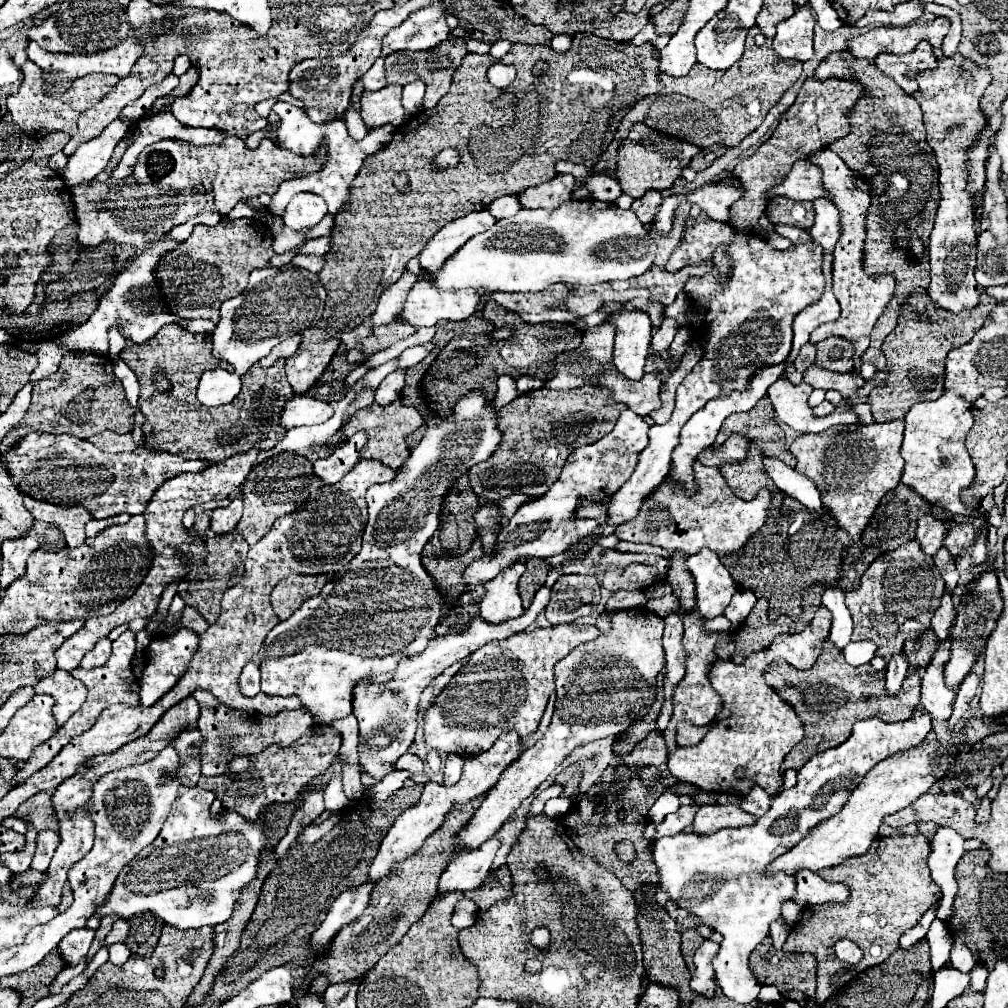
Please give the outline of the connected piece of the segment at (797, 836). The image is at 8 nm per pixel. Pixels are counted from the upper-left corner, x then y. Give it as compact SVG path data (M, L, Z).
M928 714L894 724L882 722L878 718L856 722L852 736L844 744L812 756L804 764L804 768L798 770L796 786L774 796L770 810L762 818L758 818L756 824L742 828L724 828L710 836L680 832L674 836L664 836L654 844L652 856L660 874L658 888L666 892L668 898L676 902L676 906L698 916L702 924L718 930L724 936L720 950L712 940L704 940L694 952L696 972L690 980L690 988L696 994L704 994L710 998L716 988L714 980L718 980L722 992L734 1002L752 1002L756 1000L756 996L764 1004L782 1005L785 1002L776 986L762 985L760 989L760 984L748 968L748 956L768 936L770 922L780 918L782 900L788 900L782 902L782 918L784 922L788 922L788 926L794 926L800 920L802 908L792 902L796 888L794 876L780 872L776 876L764 878L762 872L774 858L794 848L810 832L810 828L836 814L844 806L850 790L860 784L860 780L872 766L876 766L876 762L900 750L918 746L920 742L924 742L930 730L932 720L928 718Z

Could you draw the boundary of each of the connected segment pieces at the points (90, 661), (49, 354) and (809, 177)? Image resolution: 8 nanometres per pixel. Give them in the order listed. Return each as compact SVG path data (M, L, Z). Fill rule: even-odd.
M100 638L100 642L96 642L94 650L88 652L88 654L84 654L80 666L82 666L82 668L102 666L102 664L108 660L108 656L110 656L110 644L112 644L110 638Z
M44 340L44 342L40 342L40 348L38 348L38 352L36 352L36 356L38 356L38 366L36 366L36 370L32 372L30 380L32 380L32 382L38 382L40 378L46 378L48 374L56 372L58 364L60 364L60 358L66 354L66 350L68 350L66 346L56 344L54 340Z
M794 162L792 170L786 174L786 178L768 190L766 198L772 200L774 196L788 196L790 200L802 202L802 200L816 200L824 198L824 186L820 182L820 168L810 162Z

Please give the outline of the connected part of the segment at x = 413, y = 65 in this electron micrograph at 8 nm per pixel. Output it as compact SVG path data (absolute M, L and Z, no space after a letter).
M450 40L438 44L436 48L428 50L428 52L412 52L412 50L400 50L396 54L390 54L384 62L384 70L386 70L386 82L388 84L410 84L414 80L424 80L426 82L426 100L424 100L424 108L434 108L438 104L438 100L448 92L450 84L452 84L452 72L460 66L462 56L466 54L466 42L458 40L456 44L452 44Z

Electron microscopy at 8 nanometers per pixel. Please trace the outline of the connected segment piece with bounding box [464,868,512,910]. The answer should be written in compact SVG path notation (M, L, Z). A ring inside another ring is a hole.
M506 868L498 870L498 874L496 874L494 880L484 882L484 886L480 886L476 890L464 892L464 896L468 900L476 902L478 910L488 910L496 902L506 900L506 898L512 896L512 878L510 878L510 872Z

